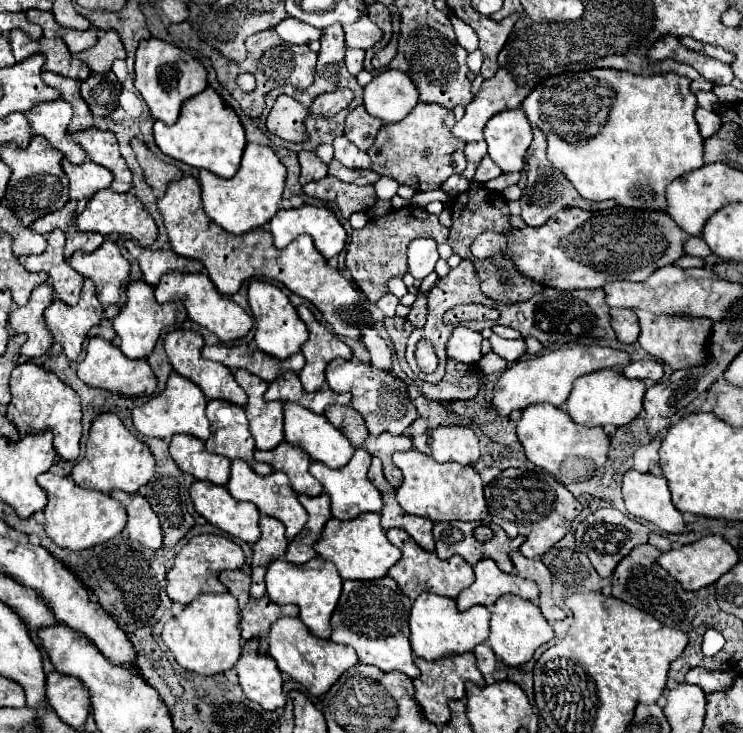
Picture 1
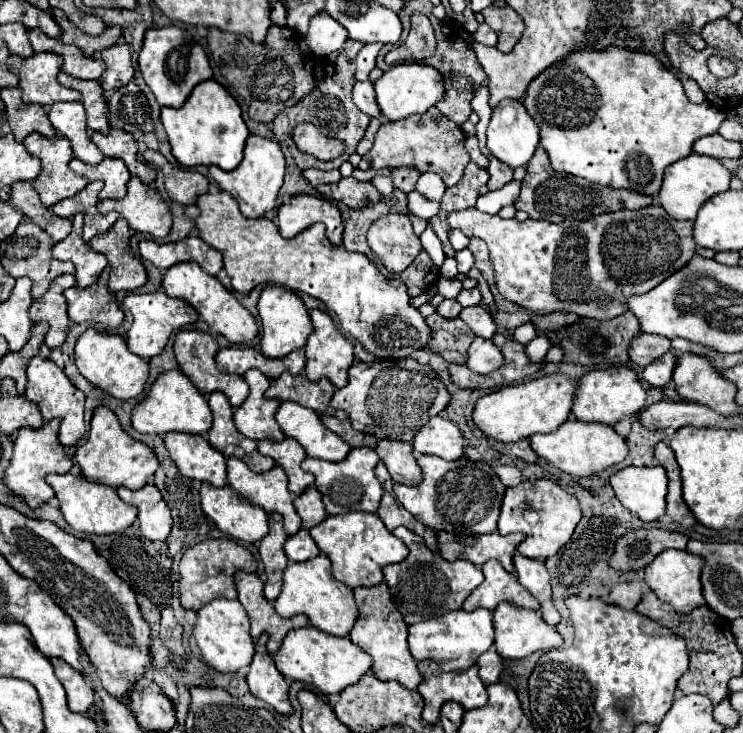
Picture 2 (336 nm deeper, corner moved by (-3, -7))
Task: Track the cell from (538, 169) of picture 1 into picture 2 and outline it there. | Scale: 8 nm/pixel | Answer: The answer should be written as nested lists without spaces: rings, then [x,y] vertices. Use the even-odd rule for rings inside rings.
[[[542,147],[536,149],[534,157],[528,161],[526,177],[522,181],[520,197],[516,199],[514,207],[520,211],[526,211],[532,219],[544,219],[550,223],[560,223],[566,219],[588,219],[600,213],[608,211],[620,211],[620,209],[642,209],[652,205],[650,195],[642,195],[630,189],[614,189],[614,187],[602,187],[596,183],[590,183],[582,177],[574,177],[570,173],[554,171],[550,167],[550,159]]]

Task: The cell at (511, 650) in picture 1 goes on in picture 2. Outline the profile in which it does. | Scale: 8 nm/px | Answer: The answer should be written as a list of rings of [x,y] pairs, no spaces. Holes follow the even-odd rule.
[[[502,601],[494,611],[494,629],[496,629],[496,651],[502,655],[502,659],[524,659],[536,651],[550,651],[556,647],[562,647],[562,635],[546,625],[540,613],[532,609],[522,609],[518,605],[512,605],[508,601]]]

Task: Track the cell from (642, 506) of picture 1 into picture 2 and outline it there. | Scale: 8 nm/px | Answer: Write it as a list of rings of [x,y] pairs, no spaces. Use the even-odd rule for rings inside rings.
[[[624,467],[610,477],[618,501],[642,521],[656,521],[666,511],[666,471],[656,467]]]

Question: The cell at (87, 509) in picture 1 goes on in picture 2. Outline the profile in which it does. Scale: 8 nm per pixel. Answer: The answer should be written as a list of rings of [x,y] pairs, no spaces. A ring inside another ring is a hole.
[[[50,473],[46,477],[46,481],[52,485],[52,489],[56,491],[56,497],[60,501],[60,511],[64,515],[64,519],[82,533],[94,533],[94,535],[110,535],[110,533],[122,533],[124,529],[128,529],[136,515],[138,509],[134,505],[124,503],[116,489],[112,489],[110,485],[102,485],[102,483],[92,483],[86,477],[74,477],[70,473],[66,475],[58,475],[58,473]]]

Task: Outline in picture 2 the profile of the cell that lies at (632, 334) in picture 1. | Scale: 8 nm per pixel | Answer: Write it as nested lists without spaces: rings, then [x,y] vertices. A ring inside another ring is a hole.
[[[642,333],[638,335],[638,339],[634,339],[634,343],[630,343],[630,361],[634,365],[646,367],[662,357],[666,351],[670,351],[670,341],[666,337]]]

